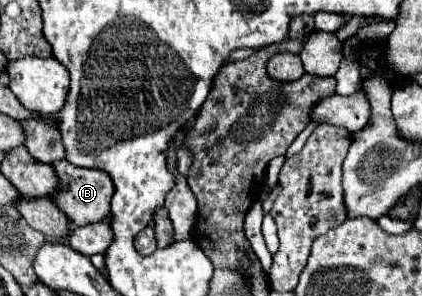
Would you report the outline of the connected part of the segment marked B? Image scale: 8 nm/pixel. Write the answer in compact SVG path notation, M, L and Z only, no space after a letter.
M59 160L51 164L55 168L55 174L59 174L59 188L51 196L51 200L57 204L57 208L69 218L73 226L87 226L93 222L103 222L109 216L109 204L113 196L113 182L103 174L101 170L89 170L73 166L67 160Z

